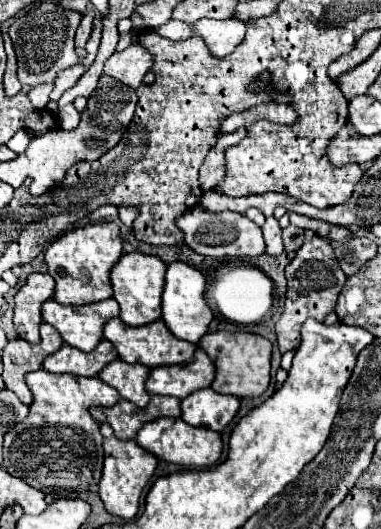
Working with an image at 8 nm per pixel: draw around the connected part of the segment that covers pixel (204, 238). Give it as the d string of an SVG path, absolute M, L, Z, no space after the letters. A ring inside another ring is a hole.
M193 208L177 220L177 226L185 234L185 244L205 256L217 256L217 258L219 256L261 256L265 252L261 228L255 222L251 222L247 216L237 212L215 214L209 210Z

